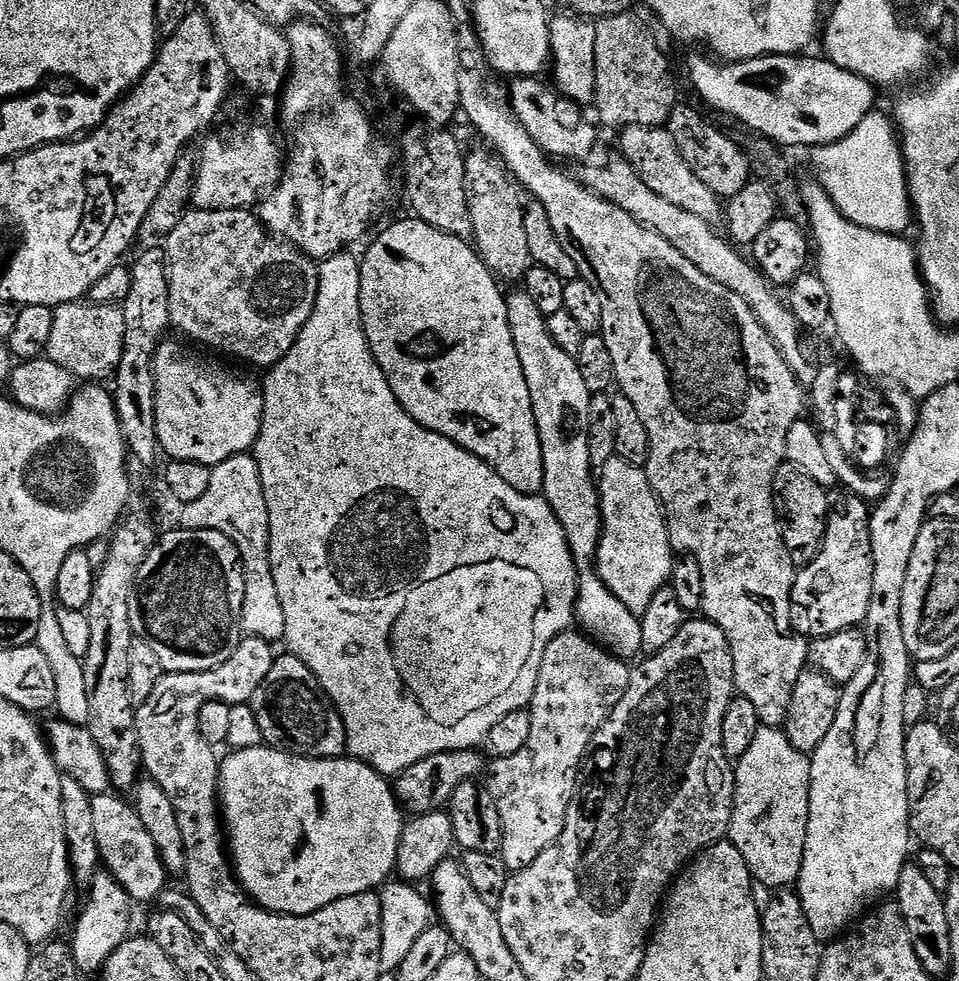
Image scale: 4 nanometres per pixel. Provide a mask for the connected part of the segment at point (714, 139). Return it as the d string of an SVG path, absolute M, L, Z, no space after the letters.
M678 104L666 127L686 164L720 199L732 199L751 183L751 161L743 149L690 107Z

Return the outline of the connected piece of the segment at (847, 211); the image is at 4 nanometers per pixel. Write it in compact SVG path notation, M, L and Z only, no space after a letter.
M879 114L862 122L842 141L843 146L828 146L817 151L815 179L830 194L834 206L850 222L875 232L907 233L914 220L898 132L893 121Z

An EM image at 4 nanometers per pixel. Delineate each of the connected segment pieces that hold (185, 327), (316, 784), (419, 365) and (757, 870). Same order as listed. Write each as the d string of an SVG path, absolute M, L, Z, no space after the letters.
M246 208L186 211L166 239L166 263L171 327L216 352L225 352L261 370L274 367L294 346L318 298L317 261L288 241L273 236L260 223L259 215Z
M267 746L232 750L227 754L229 756L225 760L223 757L219 761L220 787L218 789L218 804L222 809L222 824L226 829L226 848L230 853L230 863L236 879L240 882L240 887L261 908L265 908L268 912L278 912L282 916L309 916L342 898L379 889L391 877L388 875L393 875L406 816L396 800L393 785L371 766L355 758L311 760L309 756L294 756L290 752L279 752L278 749Z
M407 219L390 225L365 250L360 260L360 277L362 278L360 313L372 357L375 358L376 365L380 367L382 374L388 380L390 390L396 395L398 402L406 410L406 414L410 414L410 418L417 420L426 430L450 438L450 442L474 454L482 462L486 462L507 484L514 486L514 490L527 496L539 496L544 490L542 446L534 418L534 406L530 402L530 386L526 386L526 374L522 374L522 362L518 362L518 350L514 350L514 334L510 334L508 301L505 293L500 293L501 285L490 269L484 265L480 253L469 241L458 238L454 234L446 234L442 230L434 230L434 226L421 220Z
M763 726L734 768L736 801L727 839L746 858L753 881L761 880L771 890L791 889L800 879L806 850L811 769L811 759L790 746L784 731Z

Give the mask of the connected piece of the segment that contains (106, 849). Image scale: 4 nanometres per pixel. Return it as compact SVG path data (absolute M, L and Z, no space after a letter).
M116 794L92 796L94 834L98 837L100 858L103 867L121 884L130 901L155 901L164 891L170 877L162 866L162 858L154 846L154 840L150 834L146 834L146 826L142 826L142 818L138 818L135 807L124 800L127 799Z

